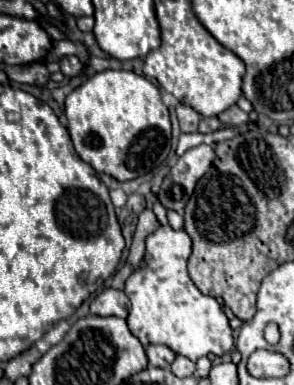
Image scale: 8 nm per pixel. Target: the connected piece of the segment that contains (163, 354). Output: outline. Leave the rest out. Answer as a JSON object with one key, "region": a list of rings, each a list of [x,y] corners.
{"region":[[[148,345],[146,355],[148,355],[150,365],[160,367],[160,369],[170,369],[172,361],[176,359],[176,353],[164,345]]]}

